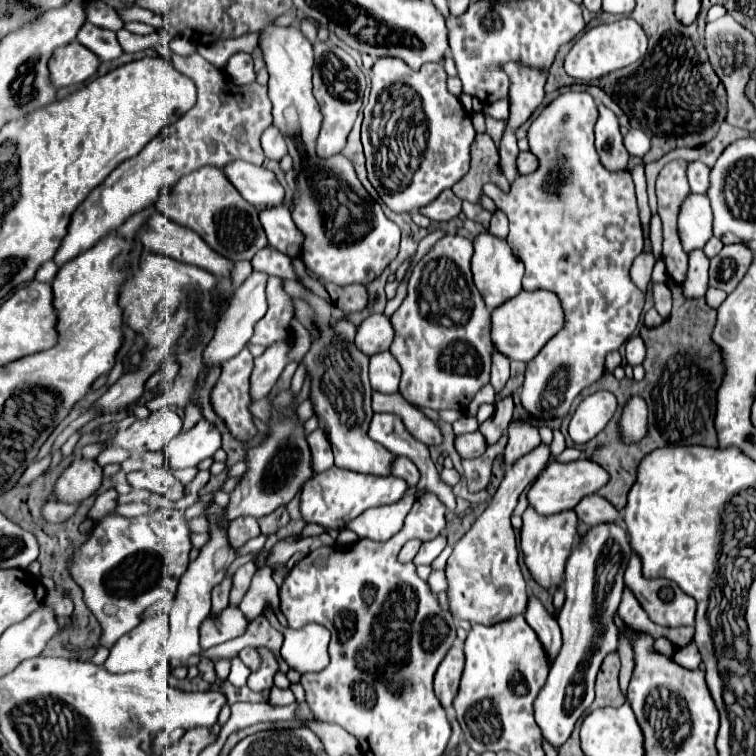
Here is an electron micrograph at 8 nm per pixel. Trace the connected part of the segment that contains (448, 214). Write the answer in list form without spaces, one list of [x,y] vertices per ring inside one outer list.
[[[444,190],[434,202],[426,204],[420,208],[420,214],[428,216],[430,220],[436,220],[436,222],[444,222],[444,220],[452,220],[460,214],[460,198],[454,196],[452,190]]]

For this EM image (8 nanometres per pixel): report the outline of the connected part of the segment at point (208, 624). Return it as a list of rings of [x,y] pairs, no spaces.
[[[238,606],[224,608],[218,616],[208,616],[200,626],[200,648],[208,650],[230,638],[244,634],[246,618]]]

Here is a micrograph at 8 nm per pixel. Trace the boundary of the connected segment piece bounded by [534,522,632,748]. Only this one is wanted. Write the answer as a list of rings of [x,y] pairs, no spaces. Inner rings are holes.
[[[602,522],[588,526],[588,532],[576,542],[568,562],[564,592],[566,604],[558,614],[562,630],[562,648],[556,656],[546,686],[540,690],[534,702],[536,722],[544,738],[560,748],[574,730],[576,720],[594,700],[594,678],[610,650],[618,648],[618,630],[614,616],[624,590],[624,570],[632,556],[630,544],[626,542],[626,530],[620,522]]]

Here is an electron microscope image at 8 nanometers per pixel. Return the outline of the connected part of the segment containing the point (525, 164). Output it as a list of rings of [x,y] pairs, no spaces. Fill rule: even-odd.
[[[530,152],[518,154],[518,160],[516,160],[518,174],[530,174],[530,170],[534,170],[534,166],[538,166],[538,160],[534,158],[534,154],[530,154]]]

